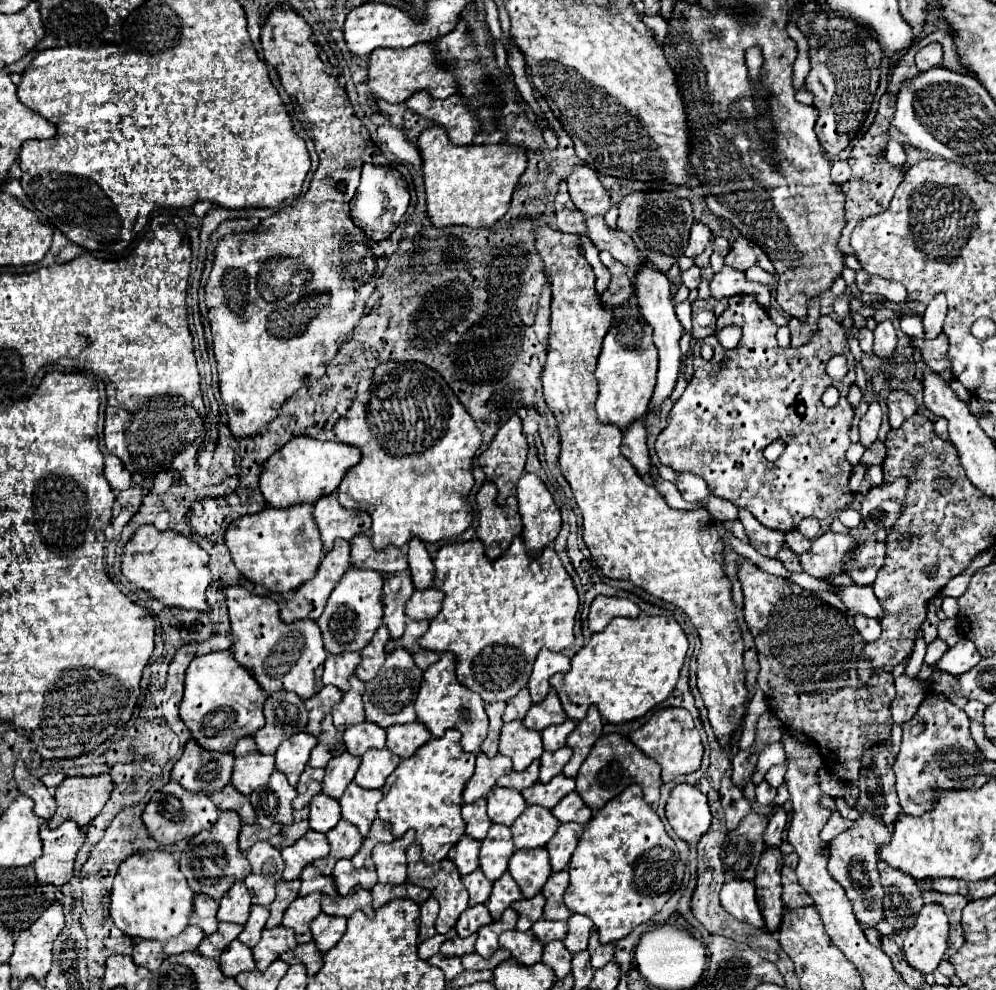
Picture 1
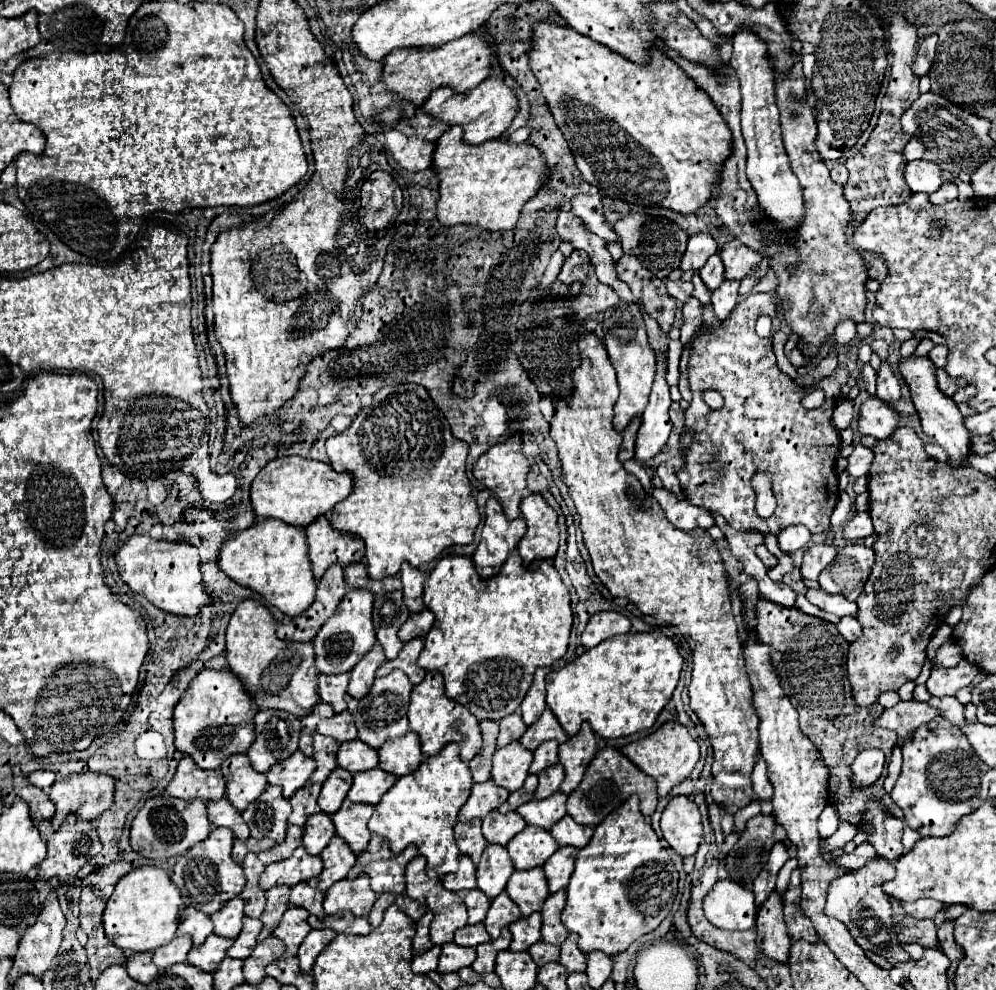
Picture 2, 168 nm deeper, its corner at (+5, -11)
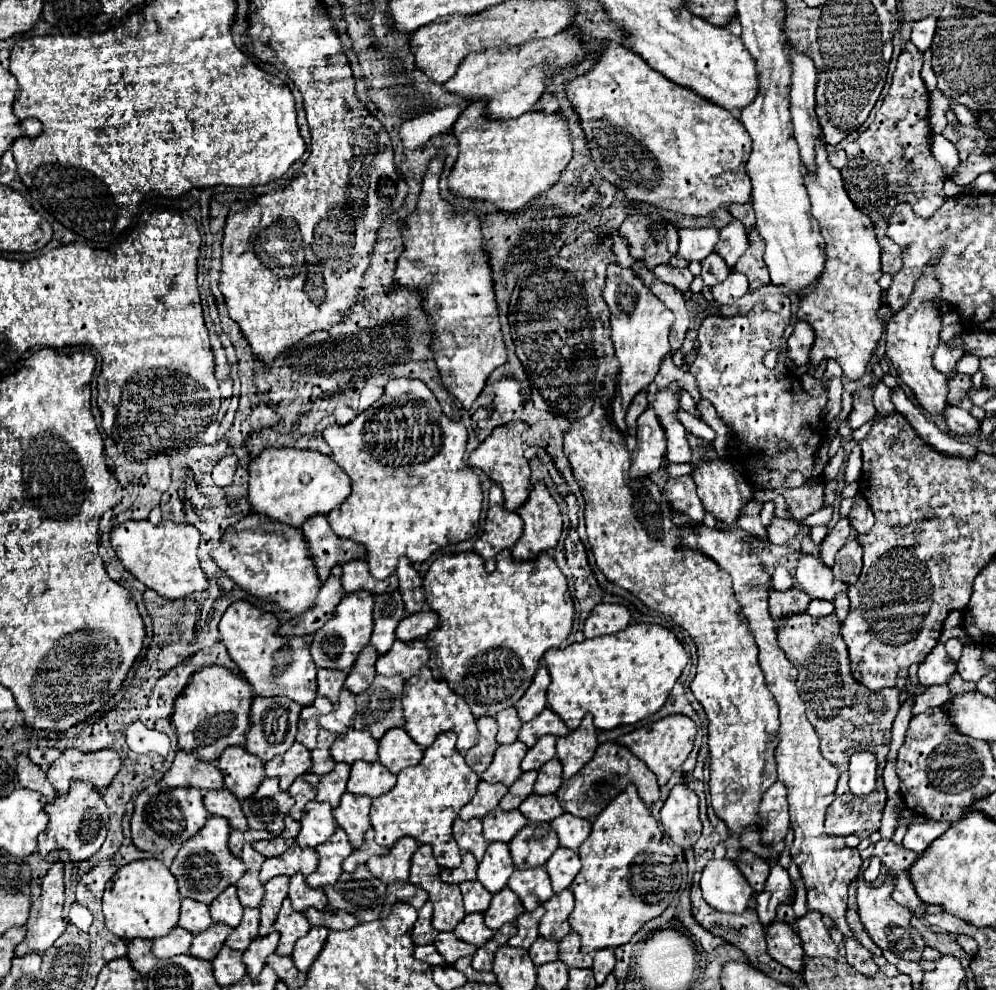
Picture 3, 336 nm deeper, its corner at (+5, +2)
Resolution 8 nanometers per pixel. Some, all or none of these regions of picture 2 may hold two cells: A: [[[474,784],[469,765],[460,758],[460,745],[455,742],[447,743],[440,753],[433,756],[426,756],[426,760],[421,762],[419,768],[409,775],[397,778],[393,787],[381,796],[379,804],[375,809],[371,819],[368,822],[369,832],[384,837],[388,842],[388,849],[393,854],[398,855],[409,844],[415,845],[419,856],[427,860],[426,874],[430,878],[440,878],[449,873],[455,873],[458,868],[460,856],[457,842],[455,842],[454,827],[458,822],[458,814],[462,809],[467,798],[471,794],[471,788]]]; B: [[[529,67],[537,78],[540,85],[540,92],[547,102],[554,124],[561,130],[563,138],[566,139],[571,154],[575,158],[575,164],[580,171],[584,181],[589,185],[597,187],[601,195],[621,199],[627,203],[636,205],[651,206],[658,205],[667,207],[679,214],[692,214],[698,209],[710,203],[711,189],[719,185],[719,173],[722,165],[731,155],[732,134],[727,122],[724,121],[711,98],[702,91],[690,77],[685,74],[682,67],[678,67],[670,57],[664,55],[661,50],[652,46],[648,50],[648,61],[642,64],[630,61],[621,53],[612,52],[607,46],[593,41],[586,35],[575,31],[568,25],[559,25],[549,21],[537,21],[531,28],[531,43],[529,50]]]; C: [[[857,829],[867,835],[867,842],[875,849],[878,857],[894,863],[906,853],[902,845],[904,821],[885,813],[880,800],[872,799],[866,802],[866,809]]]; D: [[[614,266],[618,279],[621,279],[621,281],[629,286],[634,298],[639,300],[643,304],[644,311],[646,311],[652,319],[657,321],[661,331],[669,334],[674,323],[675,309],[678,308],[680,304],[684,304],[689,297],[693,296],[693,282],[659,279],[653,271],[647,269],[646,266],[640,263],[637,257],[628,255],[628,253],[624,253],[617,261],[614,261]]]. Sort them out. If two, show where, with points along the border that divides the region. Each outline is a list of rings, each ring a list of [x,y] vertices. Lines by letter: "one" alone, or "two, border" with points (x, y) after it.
A: one
B: one
C: one
D: two, border (664, 280), (667, 292), (680, 303)

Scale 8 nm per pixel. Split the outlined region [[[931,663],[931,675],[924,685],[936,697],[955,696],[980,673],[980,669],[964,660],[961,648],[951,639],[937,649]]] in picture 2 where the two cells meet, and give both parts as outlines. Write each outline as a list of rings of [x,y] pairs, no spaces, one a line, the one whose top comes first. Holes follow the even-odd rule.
[[[951,639],[943,643],[935,653],[932,659],[932,666],[937,668],[951,668],[964,660],[963,653],[959,645],[956,645]]]
[[[967,660],[959,661],[959,664],[951,668],[932,667],[931,675],[927,679],[928,692],[936,697],[955,696],[961,689],[970,685],[980,669]]]

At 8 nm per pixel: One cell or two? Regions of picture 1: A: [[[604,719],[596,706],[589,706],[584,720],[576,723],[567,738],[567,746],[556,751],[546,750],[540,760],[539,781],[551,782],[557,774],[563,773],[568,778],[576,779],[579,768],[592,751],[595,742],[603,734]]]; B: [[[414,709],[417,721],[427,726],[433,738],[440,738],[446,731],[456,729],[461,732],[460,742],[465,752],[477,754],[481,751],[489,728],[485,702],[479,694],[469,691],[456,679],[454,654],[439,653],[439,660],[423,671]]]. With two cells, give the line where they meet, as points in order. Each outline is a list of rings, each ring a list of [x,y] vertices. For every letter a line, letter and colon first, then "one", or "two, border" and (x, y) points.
A: two, border (567, 745), (572, 753), (569, 760), (563, 766), (563, 772)
B: one

